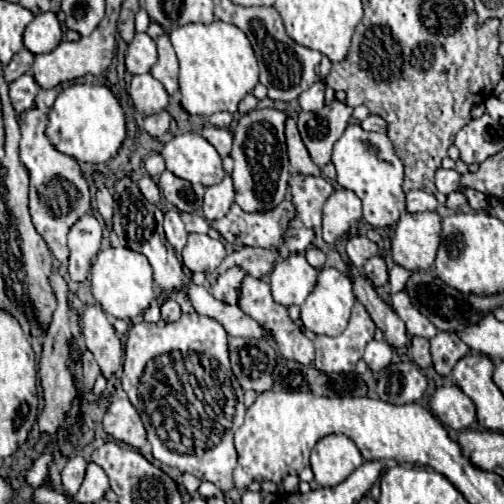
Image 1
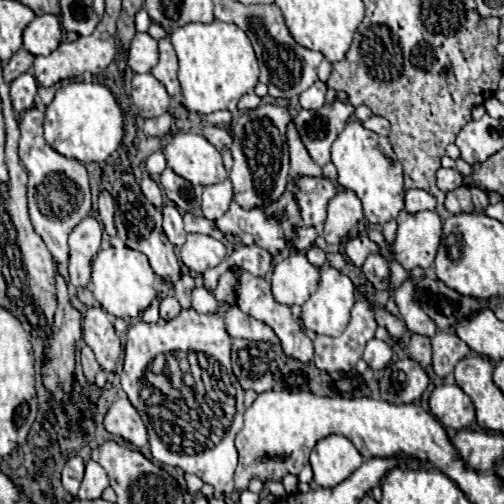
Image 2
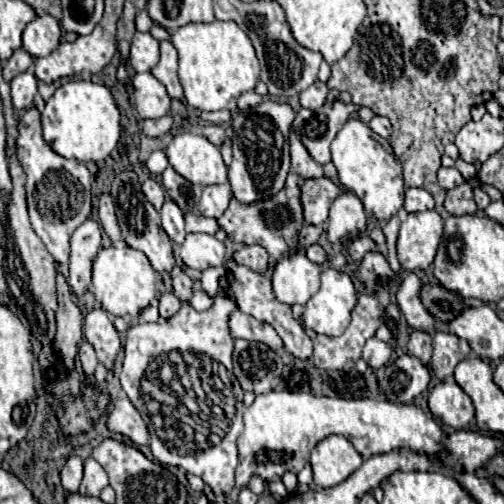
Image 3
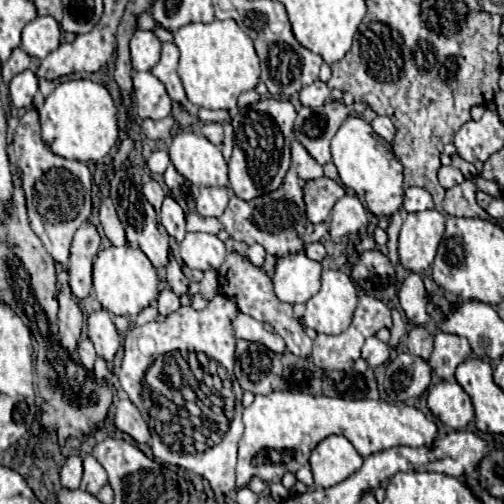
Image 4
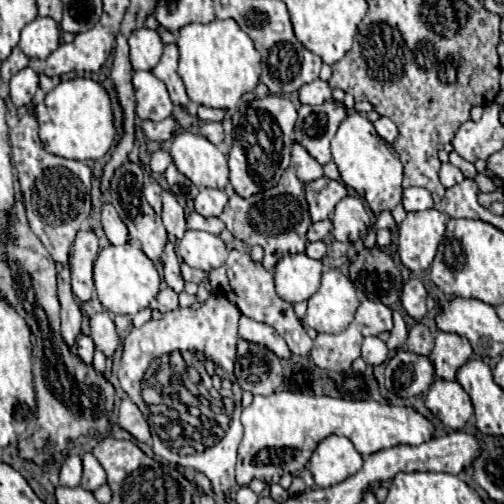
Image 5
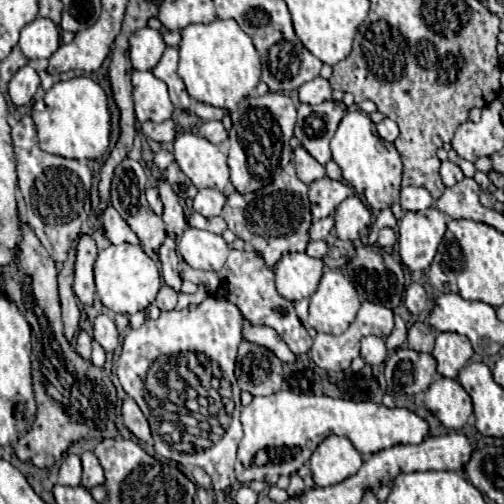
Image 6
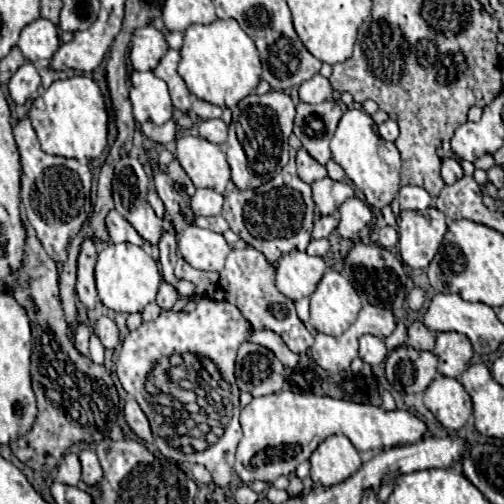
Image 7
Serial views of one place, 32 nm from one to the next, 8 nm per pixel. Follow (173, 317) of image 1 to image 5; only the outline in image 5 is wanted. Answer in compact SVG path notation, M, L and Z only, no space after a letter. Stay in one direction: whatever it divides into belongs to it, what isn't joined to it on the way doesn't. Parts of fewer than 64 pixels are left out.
M162 288L156 298L156 307L162 314L178 308L178 294L172 288Z

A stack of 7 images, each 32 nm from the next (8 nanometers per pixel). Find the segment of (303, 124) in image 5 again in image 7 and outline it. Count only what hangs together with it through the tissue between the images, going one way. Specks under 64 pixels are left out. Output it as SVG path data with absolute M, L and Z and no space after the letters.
M334 100L322 104L300 102L296 106L294 134L300 138L308 154L320 164L326 164L332 158L328 144L330 138L334 136L340 118L342 118L342 106L336 104Z

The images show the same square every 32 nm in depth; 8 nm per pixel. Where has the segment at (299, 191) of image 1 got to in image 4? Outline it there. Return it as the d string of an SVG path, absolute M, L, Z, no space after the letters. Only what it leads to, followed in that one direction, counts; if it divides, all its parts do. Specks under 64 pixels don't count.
M326 176L308 180L304 184L304 204L306 204L308 222L312 222L312 224L326 222L328 214L332 210L332 204L344 194L346 194L346 190L338 182L330 180Z

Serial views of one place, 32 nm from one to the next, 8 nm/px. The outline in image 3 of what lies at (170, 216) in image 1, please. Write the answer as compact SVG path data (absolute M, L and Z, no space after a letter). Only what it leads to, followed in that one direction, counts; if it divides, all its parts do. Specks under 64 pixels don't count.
M166 200L162 210L162 228L166 230L166 234L170 236L170 240L174 244L182 244L184 242L184 216L182 216L182 210L172 202L172 200Z

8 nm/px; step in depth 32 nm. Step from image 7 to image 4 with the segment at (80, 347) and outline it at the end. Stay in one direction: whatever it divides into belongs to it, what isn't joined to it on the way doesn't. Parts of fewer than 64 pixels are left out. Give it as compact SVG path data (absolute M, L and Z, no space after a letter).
M82 338L82 340L78 342L76 354L78 354L80 364L82 364L88 372L92 372L92 370L94 370L94 362L96 362L96 350L92 348L92 342L90 342L88 338Z

